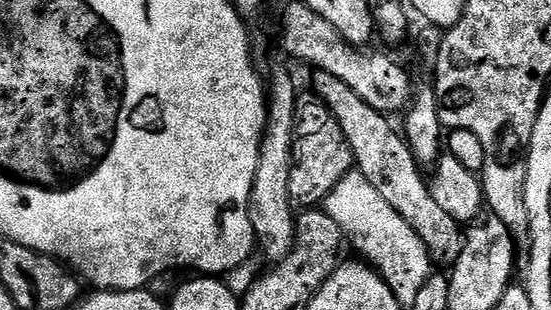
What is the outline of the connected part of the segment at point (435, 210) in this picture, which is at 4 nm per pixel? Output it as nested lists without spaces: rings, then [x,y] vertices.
[[[320,71],[314,75],[314,96],[327,105],[337,123],[341,123],[341,131],[345,131],[345,139],[355,157],[358,173],[365,175],[365,179],[377,187],[385,203],[389,203],[389,207],[393,207],[393,211],[397,211],[397,215],[401,215],[401,219],[405,219],[405,223],[409,223],[409,227],[421,235],[436,266],[454,266],[463,250],[464,226],[455,221],[453,215],[448,215],[437,199],[433,199],[428,178],[407,146],[406,136],[391,122],[394,120],[388,114],[369,107],[369,103],[365,103],[365,99],[361,99],[353,87],[337,79],[337,75]]]

